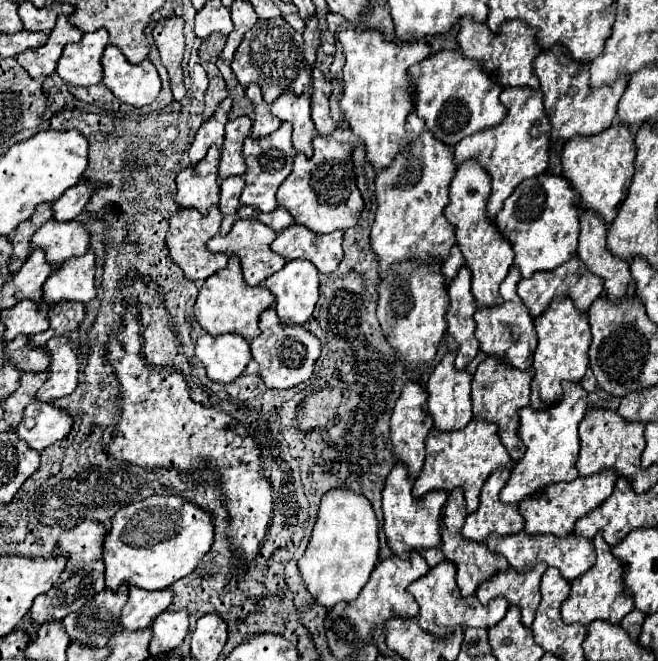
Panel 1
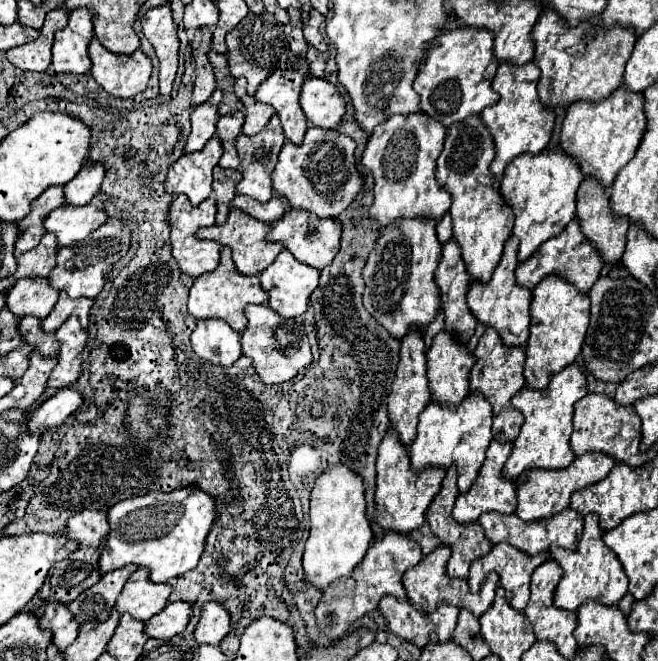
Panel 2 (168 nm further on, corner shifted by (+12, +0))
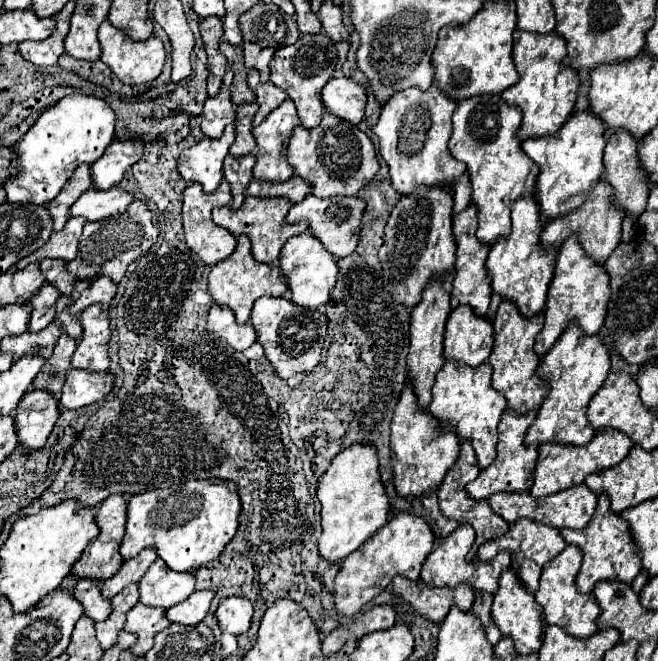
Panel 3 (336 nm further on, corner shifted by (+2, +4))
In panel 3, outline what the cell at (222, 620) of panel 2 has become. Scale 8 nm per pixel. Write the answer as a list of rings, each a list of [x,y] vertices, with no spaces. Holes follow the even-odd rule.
[[[232,595],[226,597],[220,607],[216,609],[216,619],[222,631],[228,631],[232,635],[246,633],[252,623],[252,603],[246,597]]]

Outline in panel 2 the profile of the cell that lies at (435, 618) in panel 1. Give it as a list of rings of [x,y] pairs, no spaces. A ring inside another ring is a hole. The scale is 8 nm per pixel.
[[[440,545],[432,553],[424,555],[424,559],[416,567],[410,567],[404,573],[402,583],[404,583],[404,589],[408,593],[408,601],[418,611],[424,611],[424,613],[432,613],[440,605],[454,605],[458,609],[468,609],[472,615],[480,617],[484,611],[488,611],[488,607],[494,601],[496,587],[498,587],[498,575],[496,573],[490,573],[488,579],[484,581],[484,587],[478,593],[472,593],[470,587],[468,587],[468,583],[464,579],[450,579],[446,575],[446,563],[448,563],[448,559],[450,559],[450,549],[446,545]]]

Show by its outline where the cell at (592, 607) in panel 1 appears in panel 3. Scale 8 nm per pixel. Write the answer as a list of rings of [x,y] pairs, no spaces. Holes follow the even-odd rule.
[[[598,495],[596,511],[584,529],[562,529],[560,533],[568,545],[576,545],[584,553],[584,561],[576,577],[580,593],[590,593],[598,581],[616,579],[632,583],[642,569],[642,563],[638,563],[638,555],[634,555],[634,539],[630,539],[630,527],[626,527],[626,521],[618,513],[610,511],[610,499],[606,495]]]

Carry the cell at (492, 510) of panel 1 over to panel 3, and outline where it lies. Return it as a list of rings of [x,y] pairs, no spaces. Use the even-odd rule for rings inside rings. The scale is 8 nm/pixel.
[[[506,409],[502,413],[500,425],[498,425],[498,457],[494,459],[492,465],[488,465],[486,469],[480,471],[480,475],[468,483],[466,491],[470,493],[470,497],[474,499],[486,499],[492,493],[500,493],[500,491],[528,491],[530,483],[534,479],[534,467],[536,467],[536,459],[538,459],[538,447],[524,447],[522,439],[526,437],[526,431],[530,427],[530,423],[534,421],[536,411],[530,411],[530,415],[514,415],[514,411]]]

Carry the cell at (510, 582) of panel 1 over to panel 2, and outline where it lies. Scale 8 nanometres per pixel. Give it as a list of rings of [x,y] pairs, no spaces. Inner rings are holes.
[[[508,543],[494,545],[492,551],[490,551],[486,557],[476,559],[476,561],[470,565],[468,585],[470,585],[472,591],[478,591],[478,589],[482,587],[482,583],[486,581],[488,573],[494,571],[494,573],[498,573],[498,577],[500,577],[500,587],[504,587],[510,605],[512,605],[516,611],[522,611],[522,609],[526,607],[528,599],[530,599],[530,575],[532,575],[532,571],[534,571],[538,565],[542,565],[548,557],[550,557],[550,555],[534,555],[534,557],[530,557],[530,555],[518,551],[516,547],[508,545]]]

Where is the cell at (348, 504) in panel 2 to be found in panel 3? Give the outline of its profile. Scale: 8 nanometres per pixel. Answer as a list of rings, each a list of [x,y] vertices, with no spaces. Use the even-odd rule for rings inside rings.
[[[352,443],[346,447],[342,453],[336,455],[336,459],[330,463],[328,471],[320,477],[316,497],[322,505],[322,535],[318,539],[318,549],[320,555],[328,561],[344,561],[352,551],[356,551],[364,541],[368,541],[384,523],[388,521],[388,511],[390,511],[390,501],[386,495],[386,489],[380,479],[380,469],[378,469],[378,453],[374,447],[364,445],[364,443]]]

